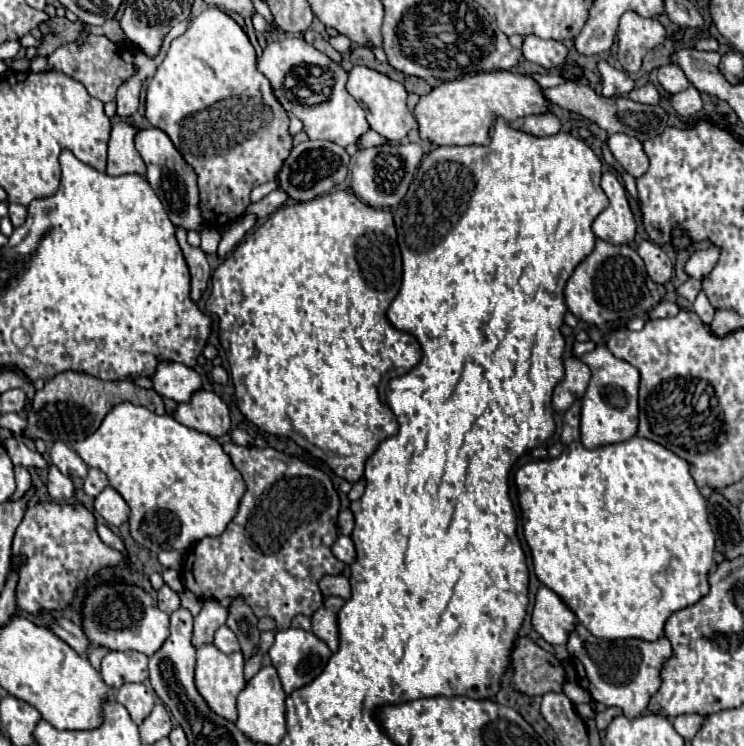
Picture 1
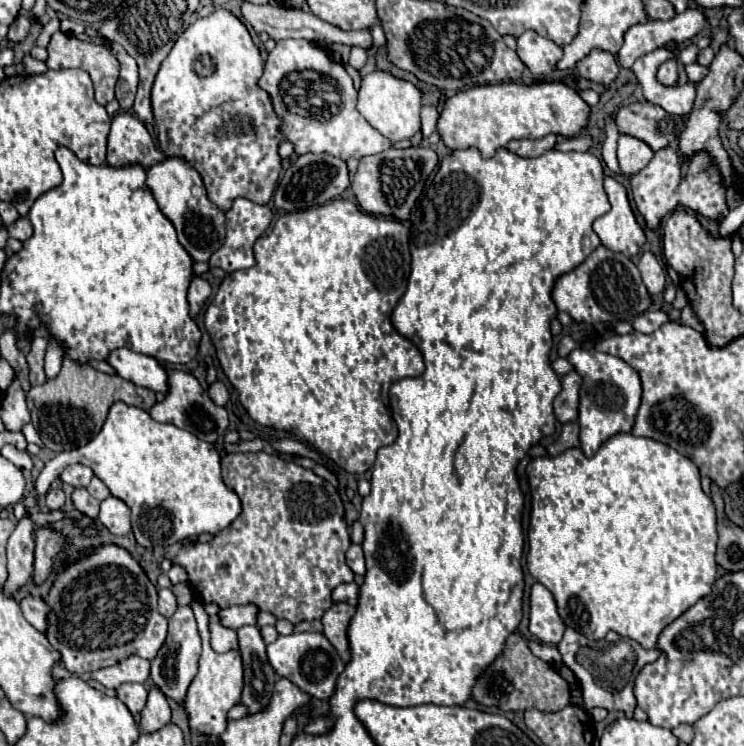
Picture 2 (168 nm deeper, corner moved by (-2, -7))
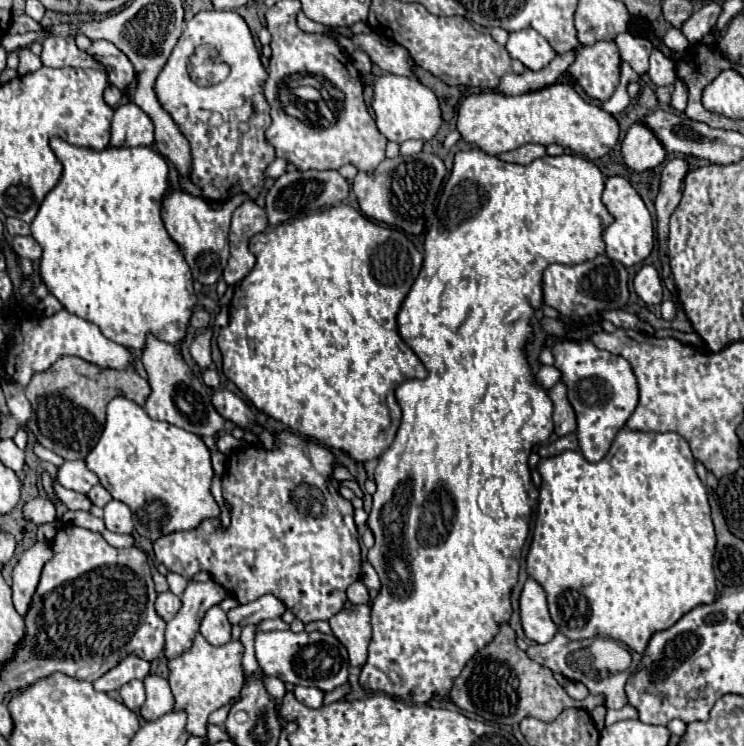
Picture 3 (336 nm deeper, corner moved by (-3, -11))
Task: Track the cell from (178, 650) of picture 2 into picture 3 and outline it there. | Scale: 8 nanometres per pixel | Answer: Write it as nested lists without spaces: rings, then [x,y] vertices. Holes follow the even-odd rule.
[[[189,580],[181,596],[181,602],[183,602],[181,610],[177,612],[173,620],[167,622],[167,630],[165,630],[165,656],[167,658],[173,658],[185,652],[191,646],[193,636],[197,634],[205,612],[211,606],[219,604],[225,596],[227,596],[225,588],[221,588],[213,580],[207,580],[207,582]]]

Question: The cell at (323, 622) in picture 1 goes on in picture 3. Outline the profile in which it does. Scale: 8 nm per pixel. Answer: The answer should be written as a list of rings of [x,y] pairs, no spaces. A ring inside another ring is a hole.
[[[349,604],[329,620],[333,634],[349,652],[351,666],[363,666],[367,660],[367,646],[371,640],[369,614],[371,610],[367,604]]]

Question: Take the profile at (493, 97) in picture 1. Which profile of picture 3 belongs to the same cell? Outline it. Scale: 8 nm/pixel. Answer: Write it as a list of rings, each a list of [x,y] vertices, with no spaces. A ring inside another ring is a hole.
[[[551,84],[519,96],[503,96],[497,92],[471,94],[459,108],[457,130],[463,140],[479,146],[491,156],[535,142],[543,146],[559,144],[587,160],[597,160],[603,158],[619,140],[619,124],[615,116],[585,102],[569,84]]]

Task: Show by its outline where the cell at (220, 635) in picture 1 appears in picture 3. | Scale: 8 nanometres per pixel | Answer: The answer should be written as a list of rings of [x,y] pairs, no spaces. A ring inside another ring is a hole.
[[[221,606],[209,608],[209,612],[201,620],[201,634],[213,646],[221,646],[231,640],[231,624],[227,620],[227,614],[221,610]]]

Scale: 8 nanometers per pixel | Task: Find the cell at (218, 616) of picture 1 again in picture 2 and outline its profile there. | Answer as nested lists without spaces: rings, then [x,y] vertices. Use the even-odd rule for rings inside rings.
[[[246,604],[246,606],[230,606],[218,612],[218,620],[220,624],[224,624],[226,628],[240,628],[246,624],[256,624],[256,614],[258,608],[254,604]]]

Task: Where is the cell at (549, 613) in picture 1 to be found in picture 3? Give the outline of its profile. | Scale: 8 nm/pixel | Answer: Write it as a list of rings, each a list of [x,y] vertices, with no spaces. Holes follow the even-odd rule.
[[[527,578],[519,596],[519,614],[525,636],[537,644],[547,644],[557,632],[547,610],[547,596],[533,578]]]

